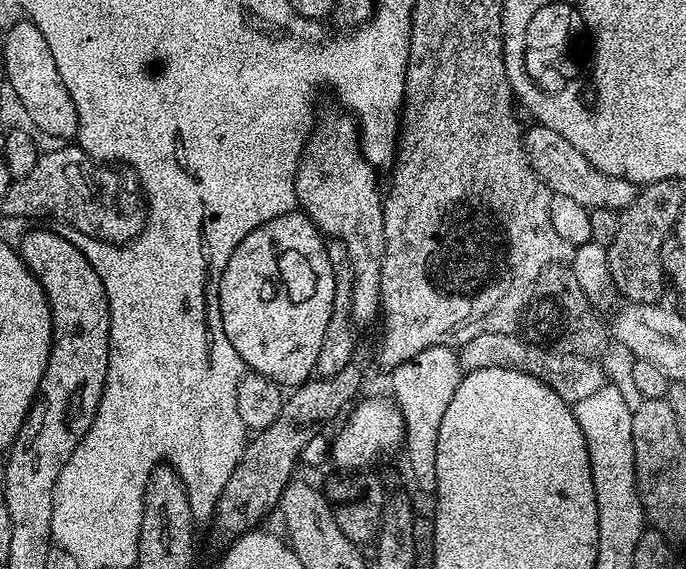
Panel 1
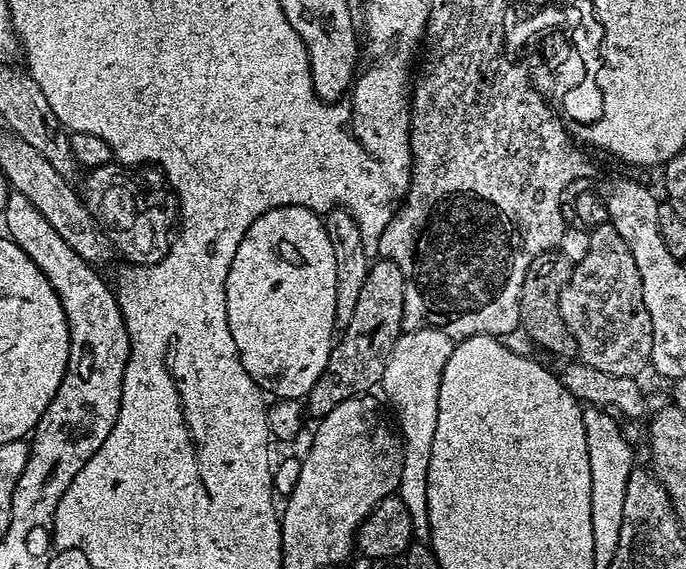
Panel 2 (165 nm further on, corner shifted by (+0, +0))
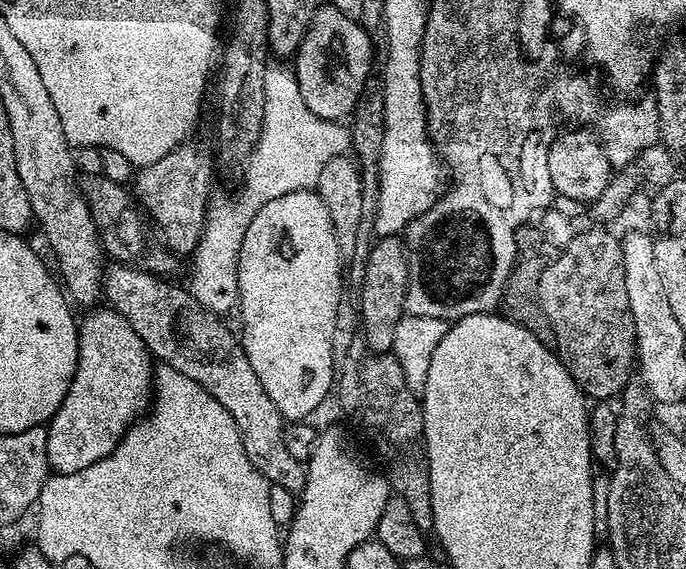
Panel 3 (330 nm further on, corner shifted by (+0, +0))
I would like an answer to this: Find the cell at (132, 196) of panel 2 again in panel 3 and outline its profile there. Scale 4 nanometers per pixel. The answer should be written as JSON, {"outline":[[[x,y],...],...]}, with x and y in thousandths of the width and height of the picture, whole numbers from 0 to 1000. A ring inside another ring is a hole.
{"outline":[[[270,250],[264,253],[261,260],[255,260],[254,265],[248,271],[242,271],[242,278],[236,278],[235,281],[232,281],[230,285],[224,285],[223,288],[208,290],[208,293],[206,293],[195,309],[195,325],[198,323],[198,330],[195,329],[197,350],[203,353],[206,360],[208,360],[207,357],[210,357],[211,362],[216,364],[217,376],[222,378],[224,385],[227,385],[227,394],[230,399],[233,399],[233,415],[236,420],[239,420],[238,434],[258,453],[267,453],[267,450],[268,453],[274,453],[278,452],[281,443],[284,443],[286,434],[289,432],[289,425],[292,424],[292,420],[294,418],[294,411],[297,409],[297,392],[300,390],[300,383],[303,381],[303,355],[312,343],[312,332],[309,332],[309,281],[312,288],[310,269],[308,274],[308,271],[303,269],[302,264],[297,262],[296,257],[292,253],[283,255],[281,260],[278,260],[277,255],[278,251]]]}

